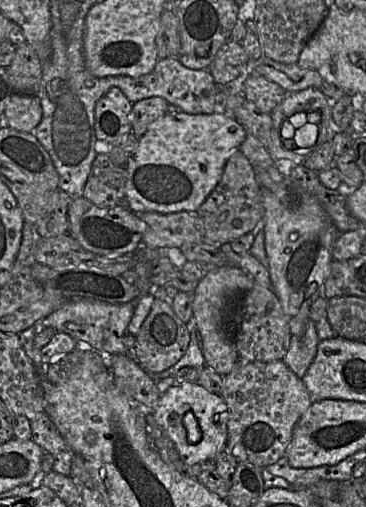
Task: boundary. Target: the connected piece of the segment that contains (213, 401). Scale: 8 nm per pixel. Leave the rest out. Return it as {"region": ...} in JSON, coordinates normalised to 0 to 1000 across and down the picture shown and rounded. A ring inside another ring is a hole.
{"region":[[[478,751],[478,759],[437,779],[418,807],[418,817],[432,840],[470,870],[489,901],[511,917],[544,915],[574,905],[590,905],[617,886],[623,864],[623,801],[598,777],[571,773],[536,753],[484,755]],[[511,813],[525,813],[541,832],[549,864],[536,874],[519,874],[511,866],[508,844],[497,828]]]}

